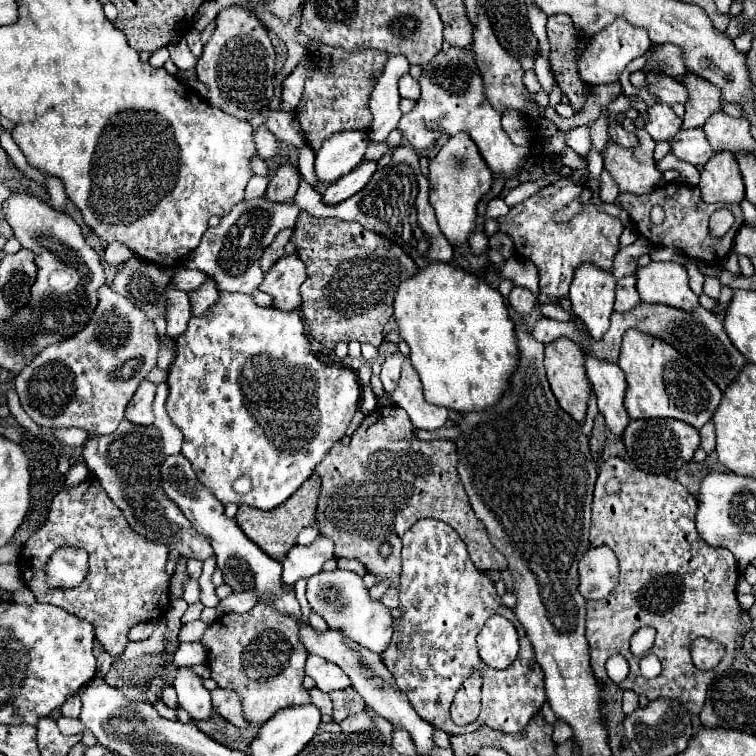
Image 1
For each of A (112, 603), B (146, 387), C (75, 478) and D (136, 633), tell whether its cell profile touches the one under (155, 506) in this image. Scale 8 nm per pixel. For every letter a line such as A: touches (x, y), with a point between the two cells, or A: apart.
A: touches (126, 519)
B: touches (136, 423)
C: touches (86, 466)
D: apart

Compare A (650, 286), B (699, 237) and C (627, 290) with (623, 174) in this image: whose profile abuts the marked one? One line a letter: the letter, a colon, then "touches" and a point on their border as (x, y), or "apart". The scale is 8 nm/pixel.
A: apart
B: touches (642, 194)
C: apart

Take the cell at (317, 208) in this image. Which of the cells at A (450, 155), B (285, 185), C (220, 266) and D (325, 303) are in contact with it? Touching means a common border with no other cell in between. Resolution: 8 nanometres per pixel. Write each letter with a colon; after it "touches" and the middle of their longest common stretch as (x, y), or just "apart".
A: touches (436, 217)
B: touches (296, 191)
C: touches (295, 206)
D: touches (367, 229)

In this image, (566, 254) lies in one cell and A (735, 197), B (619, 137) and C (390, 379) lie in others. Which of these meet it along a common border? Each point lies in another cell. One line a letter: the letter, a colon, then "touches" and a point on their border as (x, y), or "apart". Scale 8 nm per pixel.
A: apart
B: apart
C: apart

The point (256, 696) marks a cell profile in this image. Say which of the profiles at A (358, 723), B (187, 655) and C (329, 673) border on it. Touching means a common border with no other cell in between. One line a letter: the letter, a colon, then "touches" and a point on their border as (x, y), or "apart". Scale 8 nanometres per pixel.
A: apart
B: touches (205, 651)
C: touches (305, 664)

